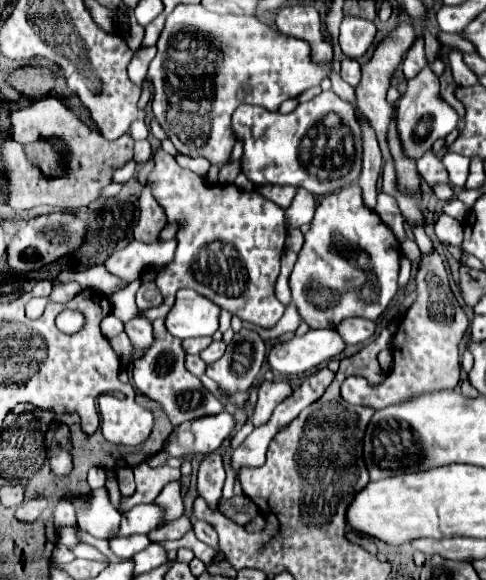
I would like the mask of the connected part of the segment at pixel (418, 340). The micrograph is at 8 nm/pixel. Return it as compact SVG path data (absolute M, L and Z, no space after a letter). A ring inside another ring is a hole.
M440 253L422 255L422 263L416 275L418 299L404 315L398 331L392 339L394 367L378 387L370 387L362 377L348 377L342 385L342 397L348 403L372 405L384 409L394 403L408 401L422 393L454 389L460 383L460 351L458 343L468 329L468 317L448 285L448 275Z

